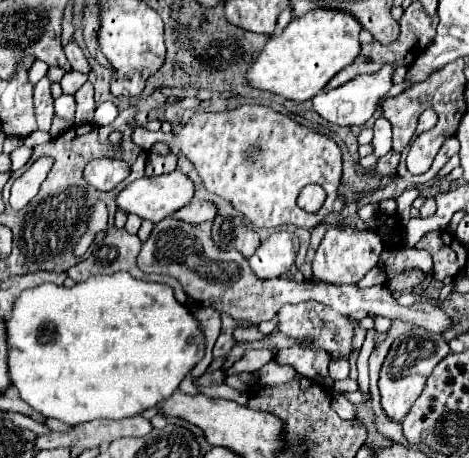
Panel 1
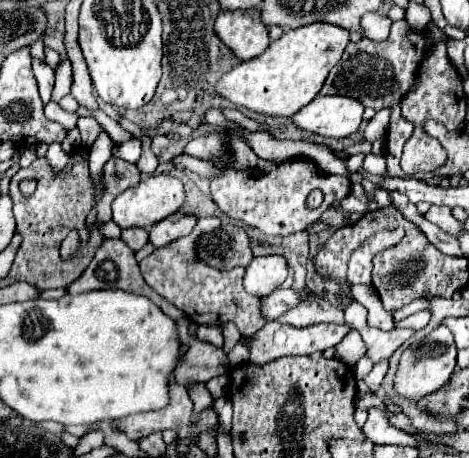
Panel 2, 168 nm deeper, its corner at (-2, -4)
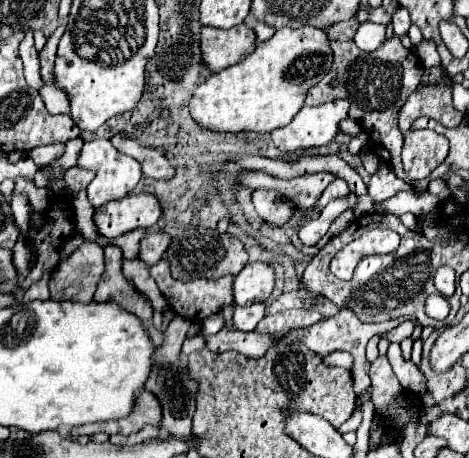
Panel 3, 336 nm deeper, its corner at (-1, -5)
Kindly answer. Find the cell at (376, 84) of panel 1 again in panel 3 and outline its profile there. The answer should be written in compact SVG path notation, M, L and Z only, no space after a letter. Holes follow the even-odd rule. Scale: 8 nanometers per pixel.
M336 99L332 103L318 105L318 107L302 107L302 111L298 111L296 117L286 127L280 127L280 129L272 131L270 137L272 137L274 145L280 151L286 151L286 153L294 153L298 149L322 147L336 137L338 123L340 123L340 119L346 119L346 117L348 117L348 101L346 99Z

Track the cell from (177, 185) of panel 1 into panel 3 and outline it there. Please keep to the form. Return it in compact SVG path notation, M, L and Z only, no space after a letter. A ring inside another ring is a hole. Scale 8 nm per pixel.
M132 193L120 201L110 201L104 207L96 209L94 223L100 235L104 235L106 239L116 239L136 227L152 227L160 219L160 215L162 207L154 195Z

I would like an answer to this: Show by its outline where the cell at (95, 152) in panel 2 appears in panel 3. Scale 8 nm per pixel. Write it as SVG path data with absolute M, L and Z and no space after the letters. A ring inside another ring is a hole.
M82 243L62 261L50 279L52 301L94 301L94 291L104 273L104 251L96 243Z

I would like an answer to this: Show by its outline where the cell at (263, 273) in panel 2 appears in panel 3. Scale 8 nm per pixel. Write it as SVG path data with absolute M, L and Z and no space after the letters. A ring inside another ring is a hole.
M248 263L234 277L234 305L262 303L274 289L274 269L268 263Z

